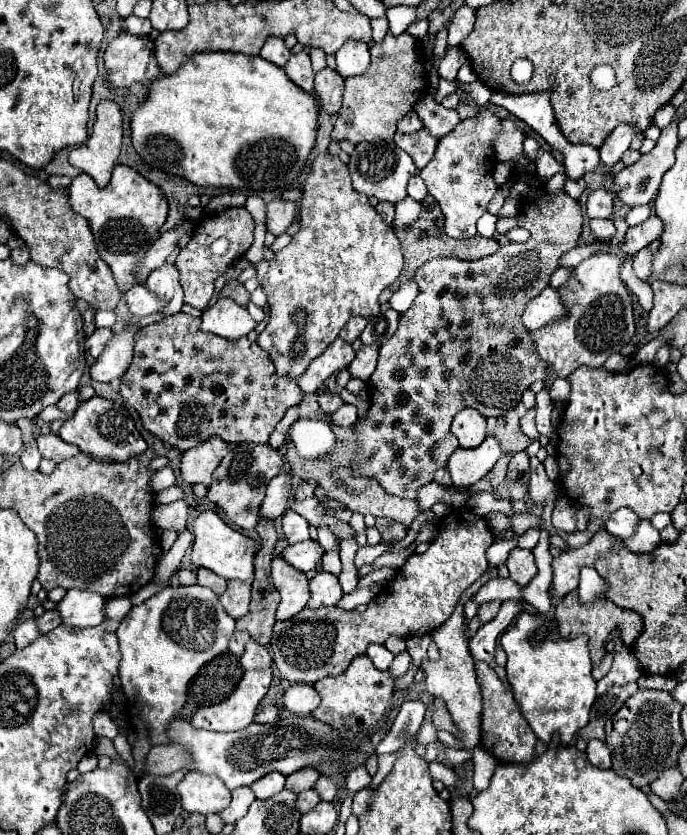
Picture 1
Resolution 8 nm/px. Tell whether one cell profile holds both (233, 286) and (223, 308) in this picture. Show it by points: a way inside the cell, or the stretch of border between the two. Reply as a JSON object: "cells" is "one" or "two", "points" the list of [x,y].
{"cells":"two","points":[[218,297],[224,296],[233,299],[236,303],[238,303],[238,305],[241,305],[242,307],[247,307]]}

